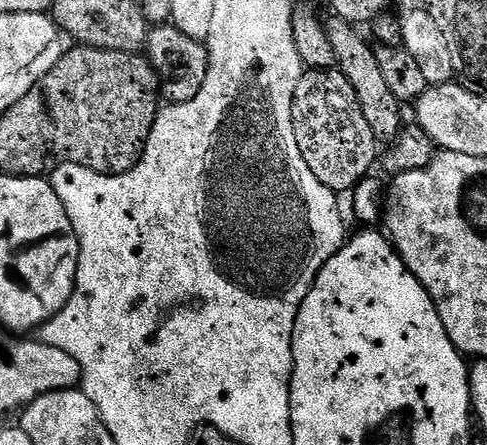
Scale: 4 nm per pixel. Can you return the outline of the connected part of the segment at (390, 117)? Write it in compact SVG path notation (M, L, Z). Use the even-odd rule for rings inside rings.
M331 16L325 24L327 37L333 46L335 63L338 71L343 72L345 78L349 80L349 86L357 94L357 102L361 106L361 114L365 114L365 122L373 130L373 134L380 141L390 142L399 135L401 123L399 124L400 101L393 96L387 83L384 81L384 75L378 66L378 60L375 57L376 49L363 41L363 36L356 25L345 22L339 16Z

